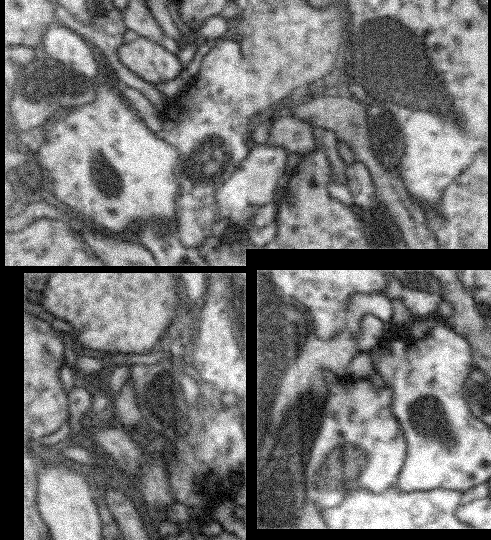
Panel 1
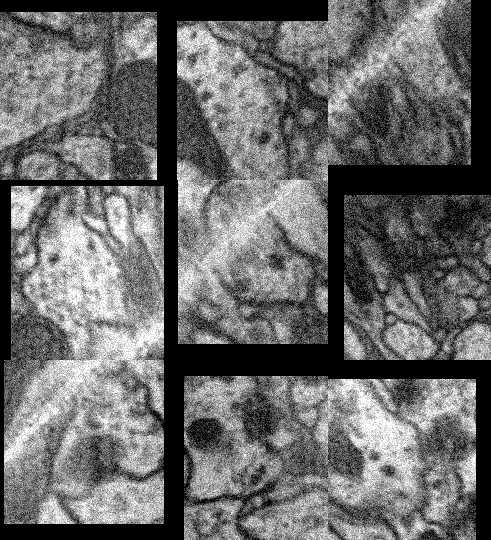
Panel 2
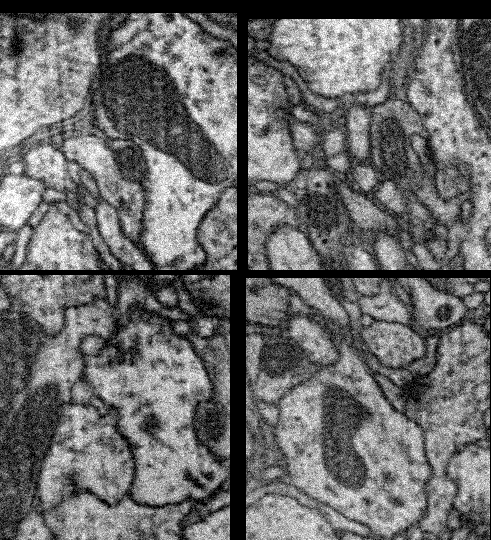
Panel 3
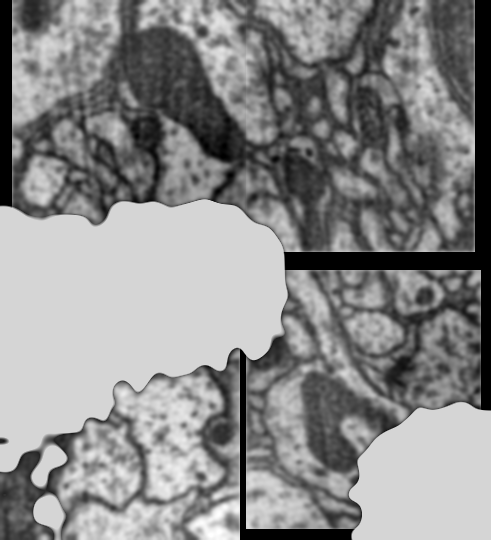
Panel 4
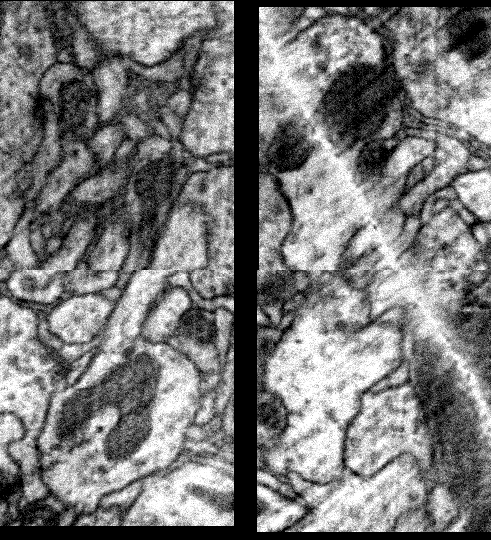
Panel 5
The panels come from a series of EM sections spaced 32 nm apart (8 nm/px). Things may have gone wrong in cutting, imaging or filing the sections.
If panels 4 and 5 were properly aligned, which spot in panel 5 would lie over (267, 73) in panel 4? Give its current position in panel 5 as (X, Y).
(196, 80)

